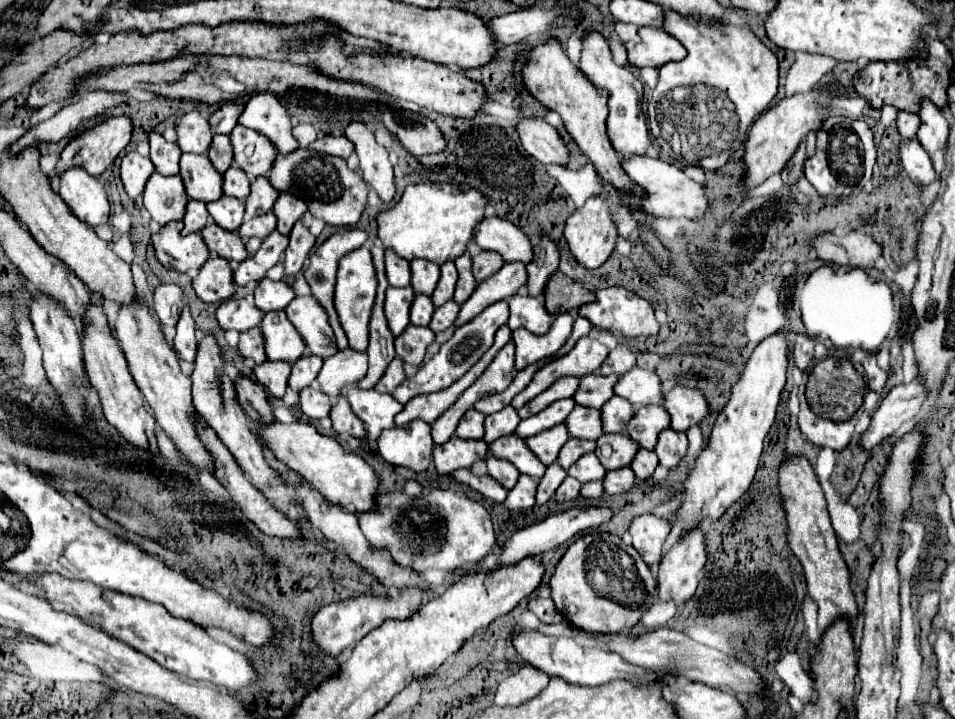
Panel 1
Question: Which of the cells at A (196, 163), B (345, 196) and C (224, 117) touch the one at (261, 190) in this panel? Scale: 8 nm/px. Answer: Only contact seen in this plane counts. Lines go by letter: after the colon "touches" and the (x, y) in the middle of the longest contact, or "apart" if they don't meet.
A: apart
B: touches (271, 185)
C: apart

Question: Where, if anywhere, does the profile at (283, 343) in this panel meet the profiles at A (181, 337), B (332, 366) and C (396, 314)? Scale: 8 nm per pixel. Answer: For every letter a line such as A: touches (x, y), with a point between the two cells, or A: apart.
A: apart
B: apart
C: apart

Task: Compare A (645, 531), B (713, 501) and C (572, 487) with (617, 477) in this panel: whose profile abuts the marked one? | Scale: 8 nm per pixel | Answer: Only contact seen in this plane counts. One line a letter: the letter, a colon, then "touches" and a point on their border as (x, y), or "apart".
A: apart
B: apart
C: apart

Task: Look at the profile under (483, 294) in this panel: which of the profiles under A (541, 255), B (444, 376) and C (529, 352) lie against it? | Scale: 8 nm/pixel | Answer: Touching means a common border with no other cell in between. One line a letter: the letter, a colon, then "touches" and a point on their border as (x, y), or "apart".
A: touches (526, 275)
B: touches (482, 311)
C: apart

